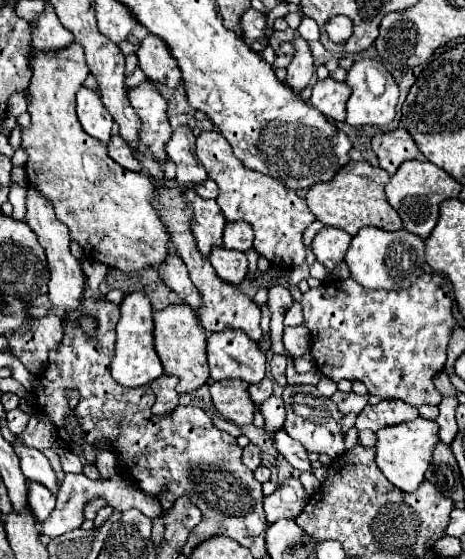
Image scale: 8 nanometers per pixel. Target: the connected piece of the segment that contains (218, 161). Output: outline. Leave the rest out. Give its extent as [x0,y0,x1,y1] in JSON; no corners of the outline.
[197,129,315,271]

